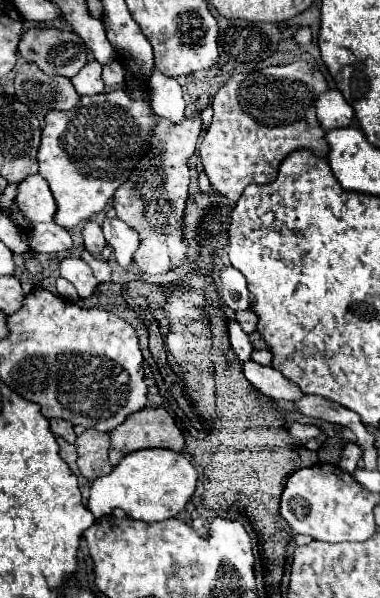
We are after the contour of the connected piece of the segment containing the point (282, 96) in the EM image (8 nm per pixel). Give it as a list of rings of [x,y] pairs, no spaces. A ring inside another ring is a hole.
[[[306,61],[234,75],[212,99],[212,125],[198,151],[216,191],[236,201],[246,185],[274,181],[280,161],[290,151],[302,147],[312,149],[318,157],[326,157],[330,145],[314,111],[314,103],[322,91],[328,91],[324,75]]]

